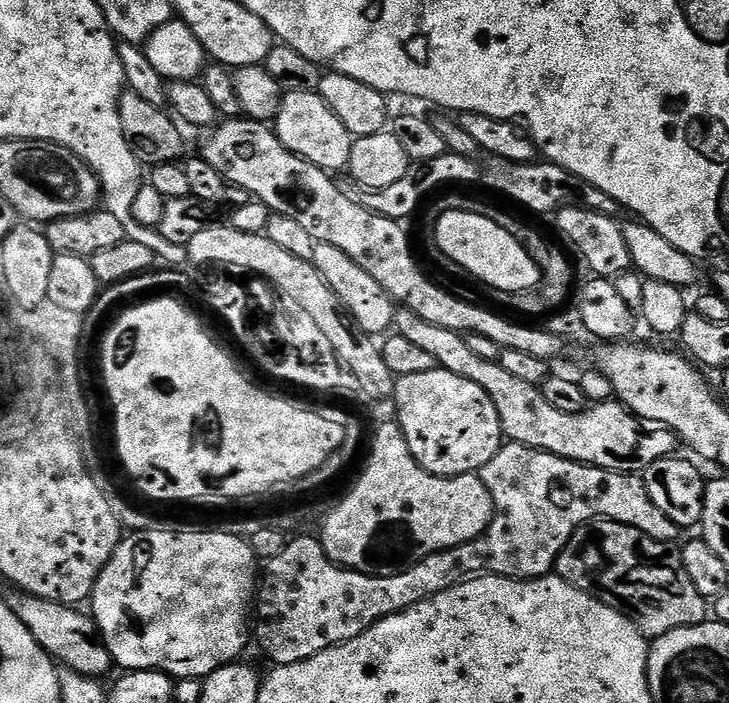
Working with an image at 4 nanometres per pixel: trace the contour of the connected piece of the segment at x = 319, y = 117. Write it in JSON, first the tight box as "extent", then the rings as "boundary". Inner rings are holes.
{"extent":[274,91,354,174],"boundary":[[[285,91],[274,121],[274,131],[286,150],[314,162],[314,166],[333,174],[339,173],[339,168],[340,171],[347,169],[354,137],[348,133],[346,126],[342,126],[342,122],[338,122],[338,114],[334,114],[330,106],[326,106],[319,91]]]}

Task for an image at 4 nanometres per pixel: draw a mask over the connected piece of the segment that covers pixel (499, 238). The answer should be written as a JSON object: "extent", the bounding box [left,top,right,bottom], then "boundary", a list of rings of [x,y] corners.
{"extent":[436,210,541,294],"boundary":[[[444,210],[436,224],[436,244],[457,264],[472,276],[477,276],[484,284],[497,288],[500,292],[528,294],[536,283],[541,283],[540,267],[530,258],[528,251],[514,239],[495,218],[465,212]]]}

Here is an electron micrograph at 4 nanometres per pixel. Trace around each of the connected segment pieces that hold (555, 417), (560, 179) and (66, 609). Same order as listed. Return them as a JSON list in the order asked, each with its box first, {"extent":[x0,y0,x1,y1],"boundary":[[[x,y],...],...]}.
[{"extent":[394,307,677,474],"boundary":[[[397,307],[394,321],[395,335],[415,342],[421,350],[434,354],[437,365],[450,374],[458,374],[486,390],[494,410],[498,410],[501,433],[511,443],[524,444],[580,464],[590,464],[594,468],[605,468],[611,472],[640,474],[654,462],[673,455],[677,451],[676,433],[636,416],[619,402],[593,403],[578,414],[562,414],[546,402],[543,391],[530,382],[514,378],[514,374],[502,370],[499,362],[478,358],[470,350],[467,339],[454,330],[433,326],[423,318],[418,318],[409,308]]]},{"extent":[362,152,621,221],"boundary":[[[444,152],[438,158],[418,160],[409,163],[406,174],[402,179],[393,182],[382,190],[367,189],[363,193],[362,203],[374,214],[382,214],[391,220],[407,221],[407,216],[424,200],[427,192],[448,184],[451,180],[461,180],[464,184],[485,184],[512,200],[517,200],[524,208],[532,212],[548,212],[554,214],[559,208],[567,204],[578,204],[581,208],[589,208],[607,216],[616,216],[621,211],[621,206],[610,194],[598,190],[598,186],[587,184],[578,174],[570,174],[562,166],[551,162],[533,162],[531,164],[515,164],[495,158],[485,159],[485,164],[480,164],[479,159],[471,160],[462,154]]]},{"extent":[3,590,114,678],"boundary":[[[19,590],[8,591],[12,592],[3,593],[3,600],[10,605],[15,616],[24,623],[26,630],[30,630],[30,634],[34,634],[36,641],[53,660],[63,667],[72,668],[78,674],[93,678],[104,678],[104,675],[114,668],[110,650],[101,640],[100,629],[96,627],[96,621],[87,611],[70,604],[29,596],[28,593]]]}]

